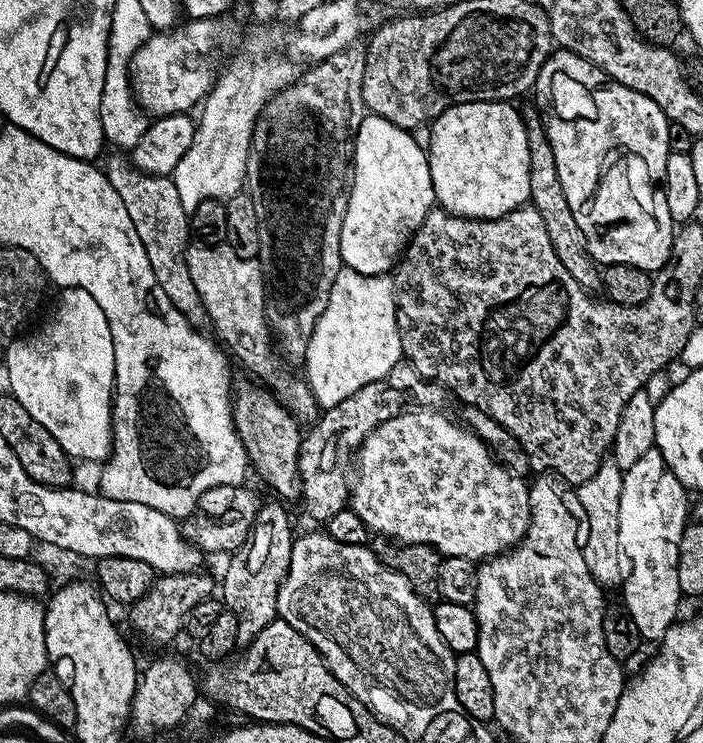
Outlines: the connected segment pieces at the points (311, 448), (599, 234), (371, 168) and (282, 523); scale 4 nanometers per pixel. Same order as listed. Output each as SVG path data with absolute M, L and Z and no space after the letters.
M401 360L396 363L390 370L386 380L367 383L366 386L360 387L349 398L338 402L338 405L325 409L321 416L313 423L308 431L303 435L300 441L299 454L299 478L301 484L300 500L305 506L304 510L308 517L320 522L327 523L338 511L347 507L350 500L350 471L352 468L352 459L355 452L359 449L361 442L369 436L374 429L382 422L388 421L405 407L410 394L414 393L420 383L420 377L414 370L411 363Z
M563 50L553 51L542 66L536 79L535 96L534 104L544 123L544 133L554 150L558 179L562 181L562 190L566 190L566 202L570 202L574 219L582 234L586 234L586 246L592 259L600 266L625 264L656 273L668 260L674 235L664 189L670 123L664 111L650 102L646 94L622 86L601 68L586 62L586 58Z
M365 115L356 131L352 153L352 189L348 199L346 218L342 222L340 258L343 267L367 276L382 276L395 269L403 251L412 241L412 235L432 213L436 204L434 186L430 178L428 154L414 142L411 131L386 122L381 116Z
M261 503L247 543L229 559L233 560L224 572L223 607L238 618L240 646L249 644L258 634L262 634L262 630L266 630L266 626L270 626L272 620L277 619L278 590L290 566L294 531L284 509L287 507L283 503L275 503Z

